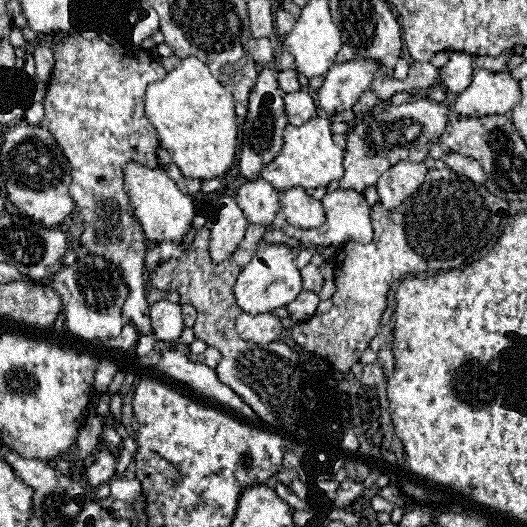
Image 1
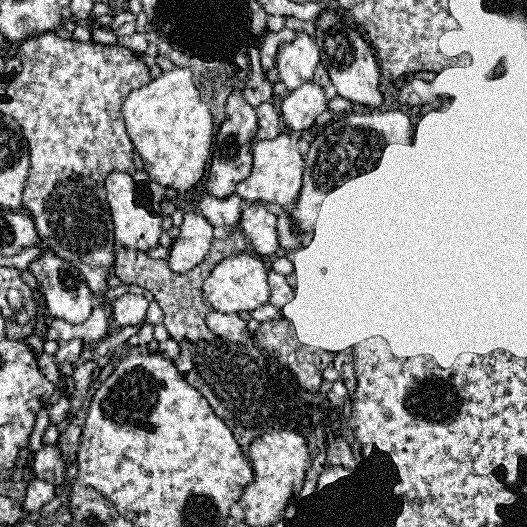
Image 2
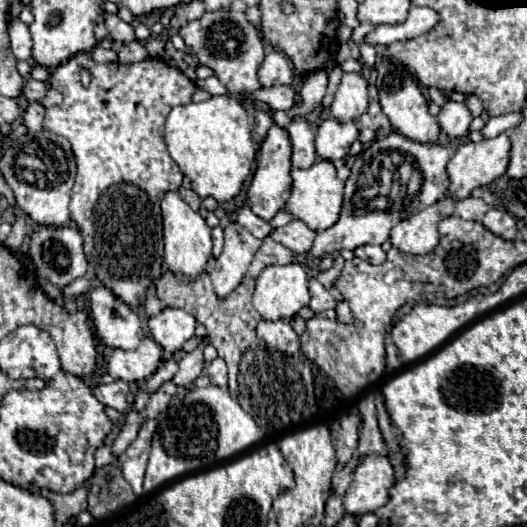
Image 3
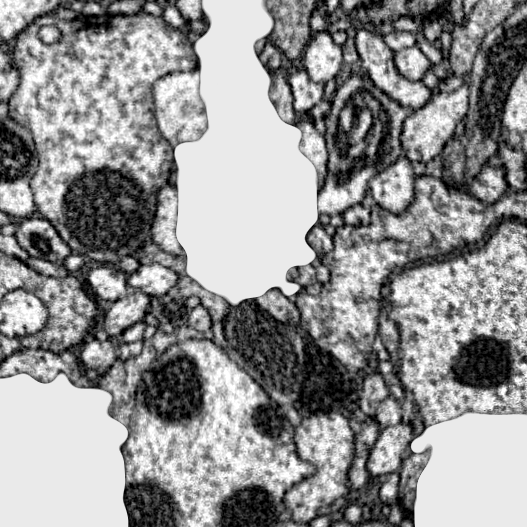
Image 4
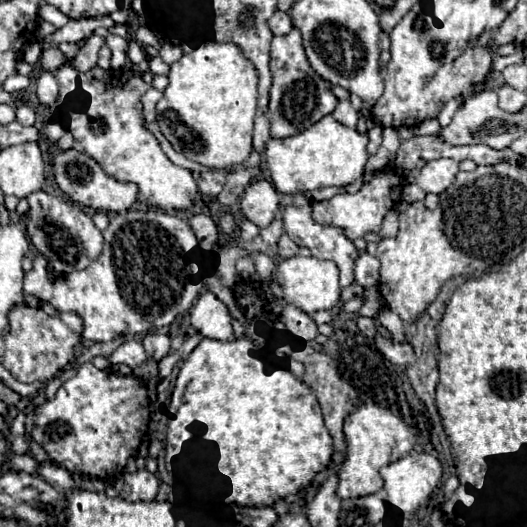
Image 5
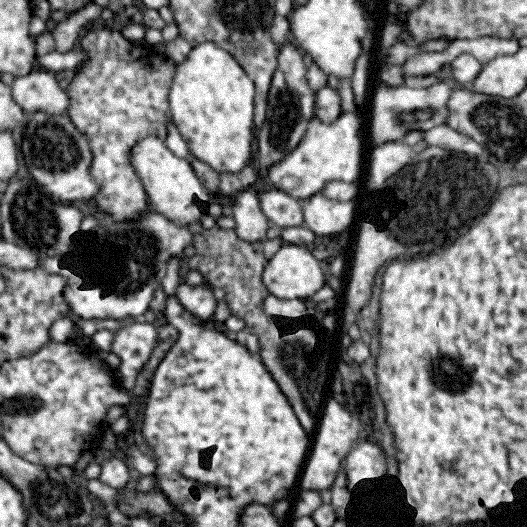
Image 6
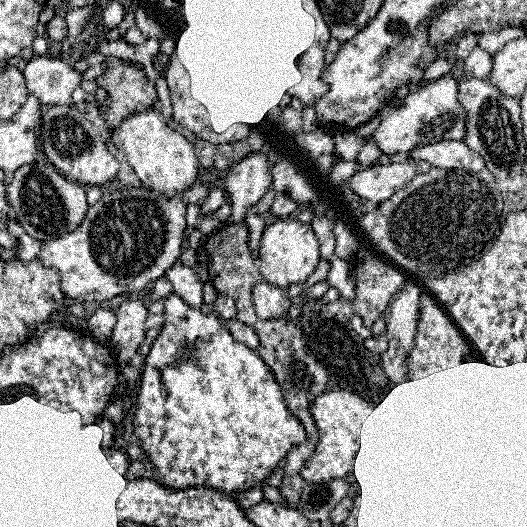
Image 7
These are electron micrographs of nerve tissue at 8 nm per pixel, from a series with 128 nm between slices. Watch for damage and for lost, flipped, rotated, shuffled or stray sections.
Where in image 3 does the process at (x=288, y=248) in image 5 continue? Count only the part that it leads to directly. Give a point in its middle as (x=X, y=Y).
(x=373, y=253)

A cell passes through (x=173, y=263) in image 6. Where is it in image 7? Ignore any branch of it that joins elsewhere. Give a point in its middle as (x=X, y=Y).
(x=162, y=289)

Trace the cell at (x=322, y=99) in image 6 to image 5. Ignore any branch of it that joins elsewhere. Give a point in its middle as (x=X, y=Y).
(x=346, y=115)

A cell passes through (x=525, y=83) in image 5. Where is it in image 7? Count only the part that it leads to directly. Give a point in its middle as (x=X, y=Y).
(x=479, y=64)

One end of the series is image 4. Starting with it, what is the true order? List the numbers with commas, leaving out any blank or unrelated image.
4, 3, 2, 1, 6, 7, 5

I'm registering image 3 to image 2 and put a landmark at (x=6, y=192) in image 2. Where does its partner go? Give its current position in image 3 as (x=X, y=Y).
(x=65, y=206)

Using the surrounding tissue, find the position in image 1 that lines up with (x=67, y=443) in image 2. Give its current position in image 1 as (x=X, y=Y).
(x=120, y=413)

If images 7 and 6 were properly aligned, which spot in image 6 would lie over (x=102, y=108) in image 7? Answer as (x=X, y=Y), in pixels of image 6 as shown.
(x=98, y=123)

